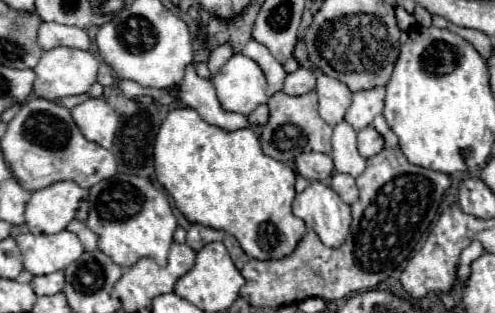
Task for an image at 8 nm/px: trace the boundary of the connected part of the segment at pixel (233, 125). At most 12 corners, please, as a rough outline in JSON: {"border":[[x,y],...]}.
{"border":[[193,65],[177,83],[177,97],[207,123],[237,131],[249,127],[245,115],[219,107],[211,81]]}

